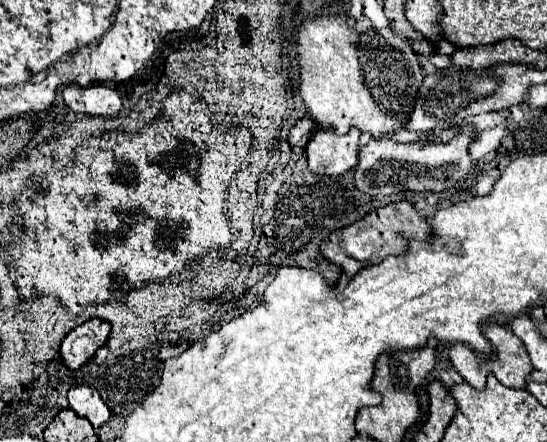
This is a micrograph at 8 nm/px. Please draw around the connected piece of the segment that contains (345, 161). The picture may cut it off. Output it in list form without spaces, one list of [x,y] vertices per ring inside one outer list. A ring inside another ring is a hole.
[[[350,129],[346,135],[332,135],[330,131],[318,131],[306,145],[308,167],[318,175],[338,177],[358,165],[358,129]]]

